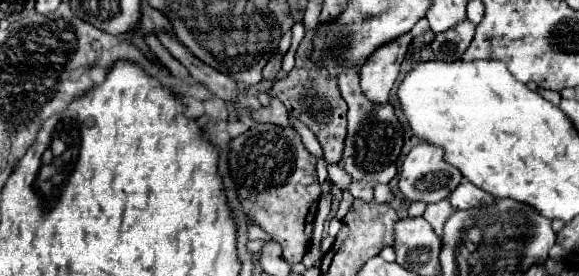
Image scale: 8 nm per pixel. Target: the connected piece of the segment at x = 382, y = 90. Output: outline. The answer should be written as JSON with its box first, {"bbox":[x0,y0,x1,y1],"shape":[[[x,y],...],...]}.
{"bbox":[361,35,411,103],"shape":[[[401,35],[393,43],[385,43],[369,63],[361,69],[361,91],[373,103],[387,103],[389,93],[399,77],[399,69],[403,57],[407,53],[407,45],[411,43],[411,35]]]}

